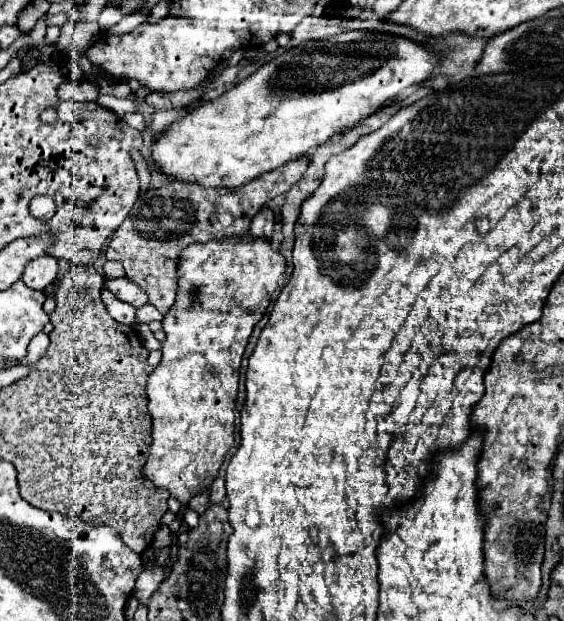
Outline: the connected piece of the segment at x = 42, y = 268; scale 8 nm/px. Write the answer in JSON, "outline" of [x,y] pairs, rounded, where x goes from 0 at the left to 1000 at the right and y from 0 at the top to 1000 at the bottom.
{"outline":[[[67,414],[67,420],[53,420],[53,427],[46,427],[46,440],[39,443],[39,452],[53,462],[53,465],[82,465],[85,459],[92,459],[99,452],[106,430],[103,430],[103,417],[96,414]]]}

